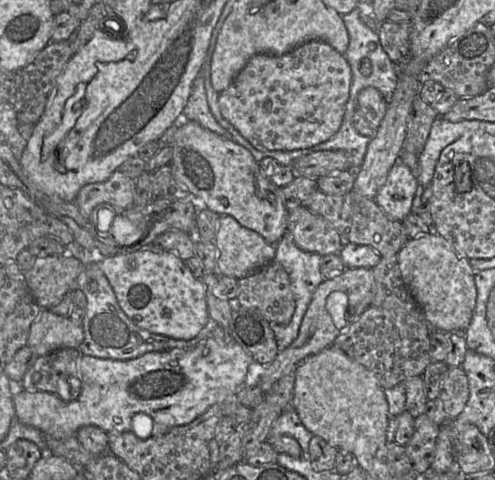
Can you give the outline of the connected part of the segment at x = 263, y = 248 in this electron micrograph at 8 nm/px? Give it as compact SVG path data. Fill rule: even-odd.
M220 215L215 244L218 248L218 269L221 274L236 279L259 270L275 259L274 245L230 215Z

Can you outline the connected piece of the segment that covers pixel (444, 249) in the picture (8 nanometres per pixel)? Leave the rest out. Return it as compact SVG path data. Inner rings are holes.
M438 233L410 238L397 254L402 279L432 329L463 333L476 307L475 271L469 259L460 256L453 245Z

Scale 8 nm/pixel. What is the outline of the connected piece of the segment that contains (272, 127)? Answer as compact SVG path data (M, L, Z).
M312 40L284 55L252 56L229 87L220 93L220 111L259 151L306 149L337 133L351 82L351 67L344 55L324 41Z

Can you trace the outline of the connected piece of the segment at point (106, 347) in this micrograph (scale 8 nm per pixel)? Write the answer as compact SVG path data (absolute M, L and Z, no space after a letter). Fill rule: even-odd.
M96 261L86 265L76 279L76 287L81 289L87 299L87 309L82 323L84 339L79 346L81 354L112 360L130 360L148 352L166 351L172 348L192 347L212 336L217 322L209 318L206 326L190 340L176 339L152 333L135 325L118 304L115 292Z

